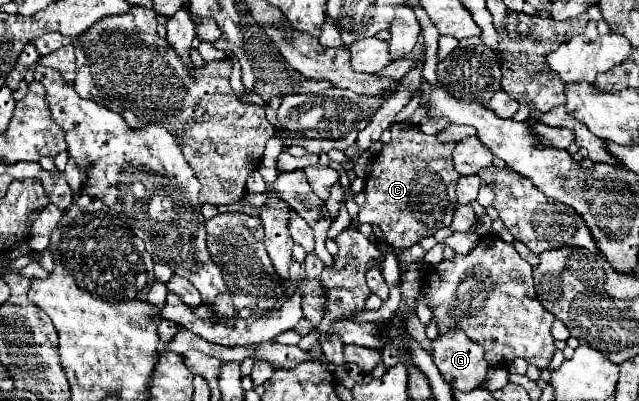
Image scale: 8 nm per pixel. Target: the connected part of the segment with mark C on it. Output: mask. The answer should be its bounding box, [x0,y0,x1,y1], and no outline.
[357,123,459,249]

